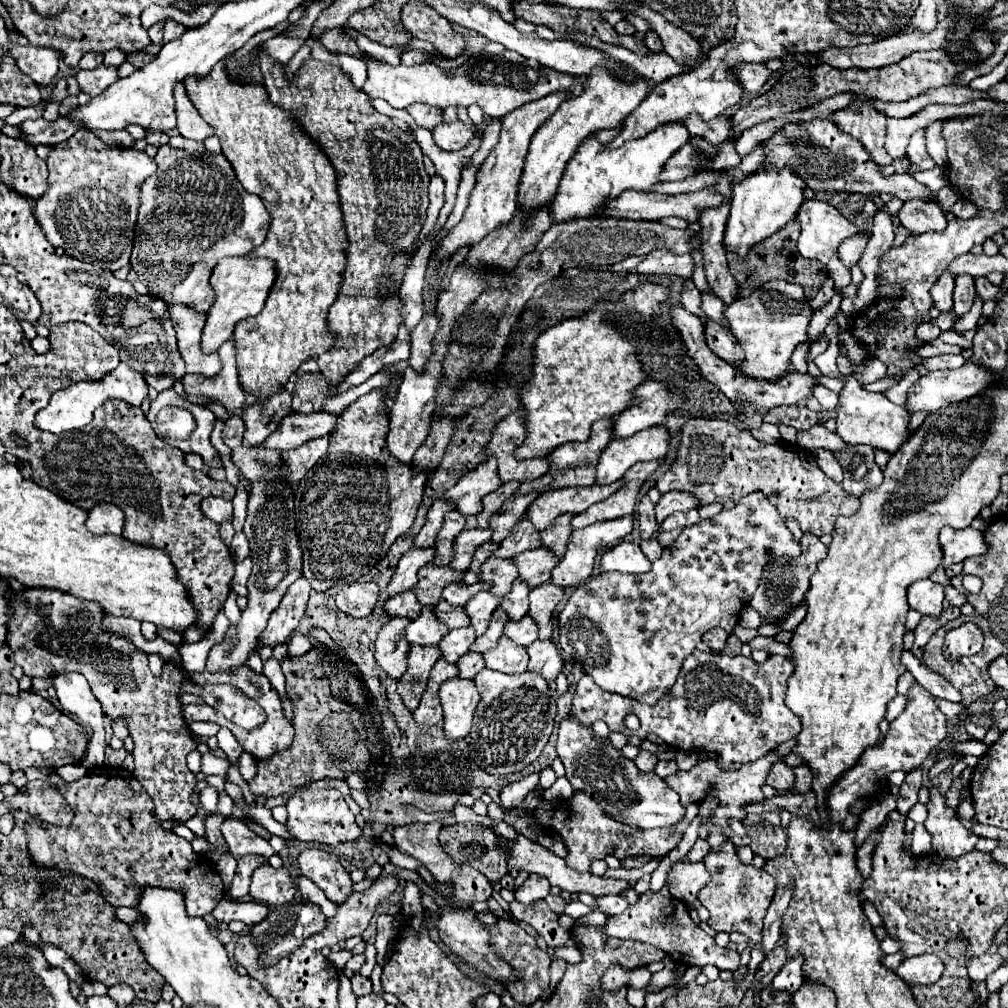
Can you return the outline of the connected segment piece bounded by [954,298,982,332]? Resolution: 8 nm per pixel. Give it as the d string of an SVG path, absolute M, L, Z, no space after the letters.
M978 298L978 300L974 302L974 308L972 308L966 316L960 316L960 318L956 320L954 328L956 328L958 332L972 330L972 328L976 328L976 322L978 322L978 318L980 318L980 316L982 316L982 300Z

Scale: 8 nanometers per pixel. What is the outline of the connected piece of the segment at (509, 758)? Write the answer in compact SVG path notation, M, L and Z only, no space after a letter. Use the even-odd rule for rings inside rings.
M484 668L474 678L482 692L482 704L478 704L472 728L484 728L484 736L472 730L470 740L470 770L474 788L486 788L488 776L510 776L524 770L534 762L546 746L556 716L556 700L548 688L548 682L538 672L504 674ZM484 738L484 740L482 740Z

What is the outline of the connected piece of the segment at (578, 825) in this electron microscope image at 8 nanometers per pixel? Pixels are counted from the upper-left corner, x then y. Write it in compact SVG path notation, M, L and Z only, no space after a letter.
M574 790L572 798L566 802L560 802L552 808L554 814L554 832L560 834L568 856L566 864L578 872L586 872L590 868L590 862L596 858L604 858L608 854L616 854L618 860L624 860L628 856L652 856L660 858L666 856L672 848L676 848L682 840L682 832L676 832L674 828L654 828L654 830L640 830L640 828L630 828L612 816L606 814L604 808L600 808L586 792Z

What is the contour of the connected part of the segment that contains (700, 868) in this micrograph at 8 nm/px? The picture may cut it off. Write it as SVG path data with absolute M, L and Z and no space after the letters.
M676 862L666 878L666 888L670 894L684 904L692 904L700 888L710 880L710 872L706 872L704 862Z

